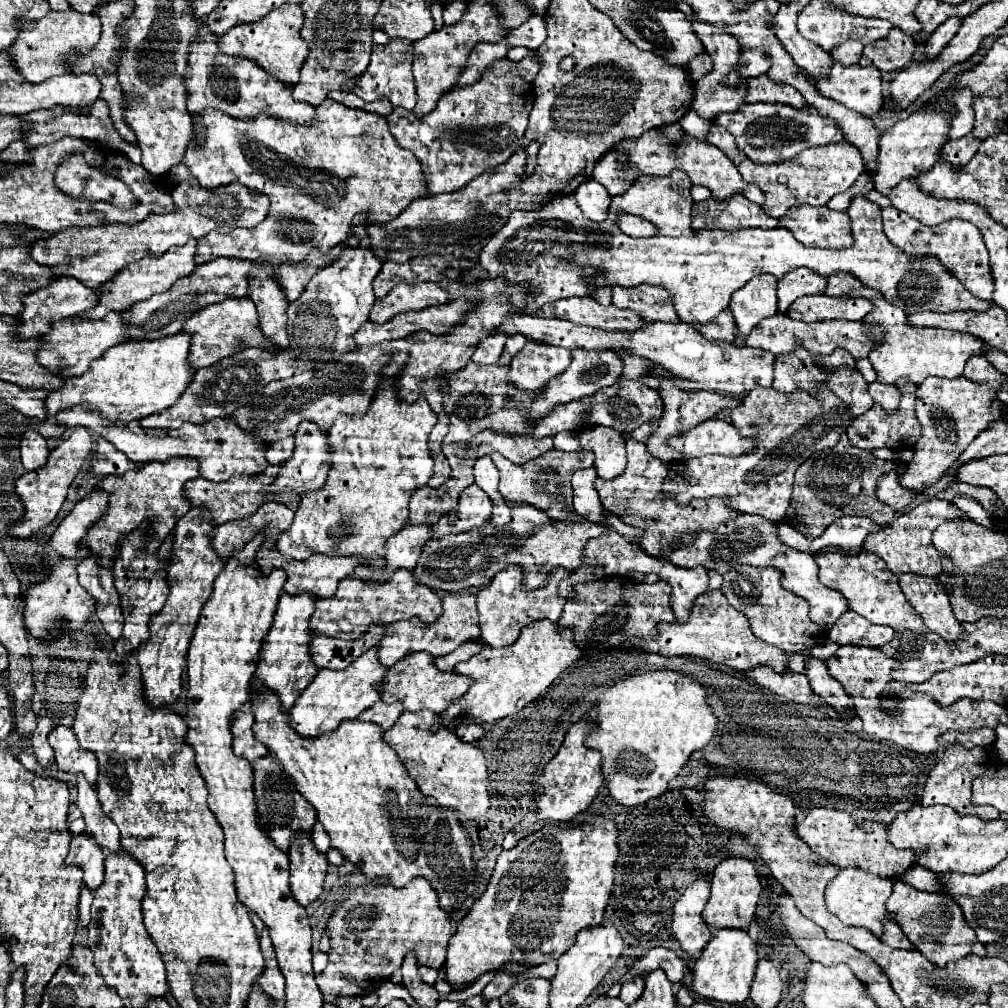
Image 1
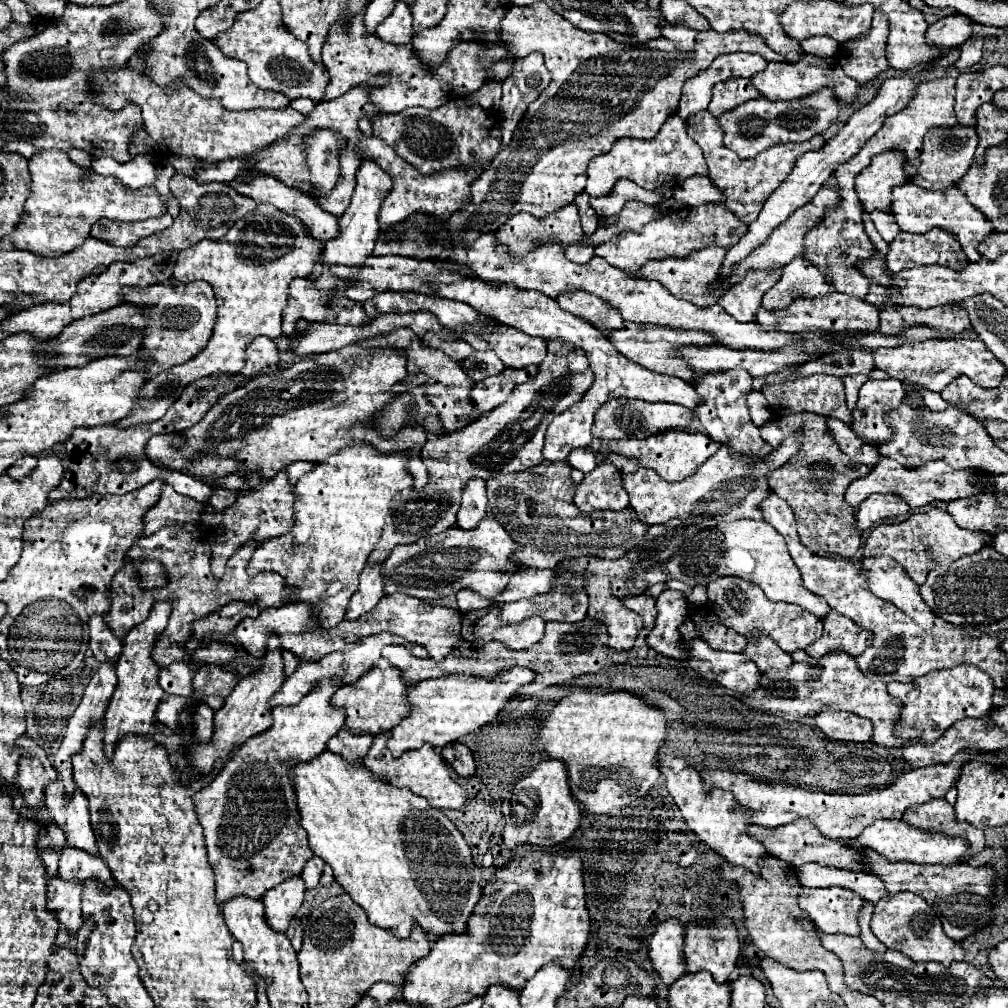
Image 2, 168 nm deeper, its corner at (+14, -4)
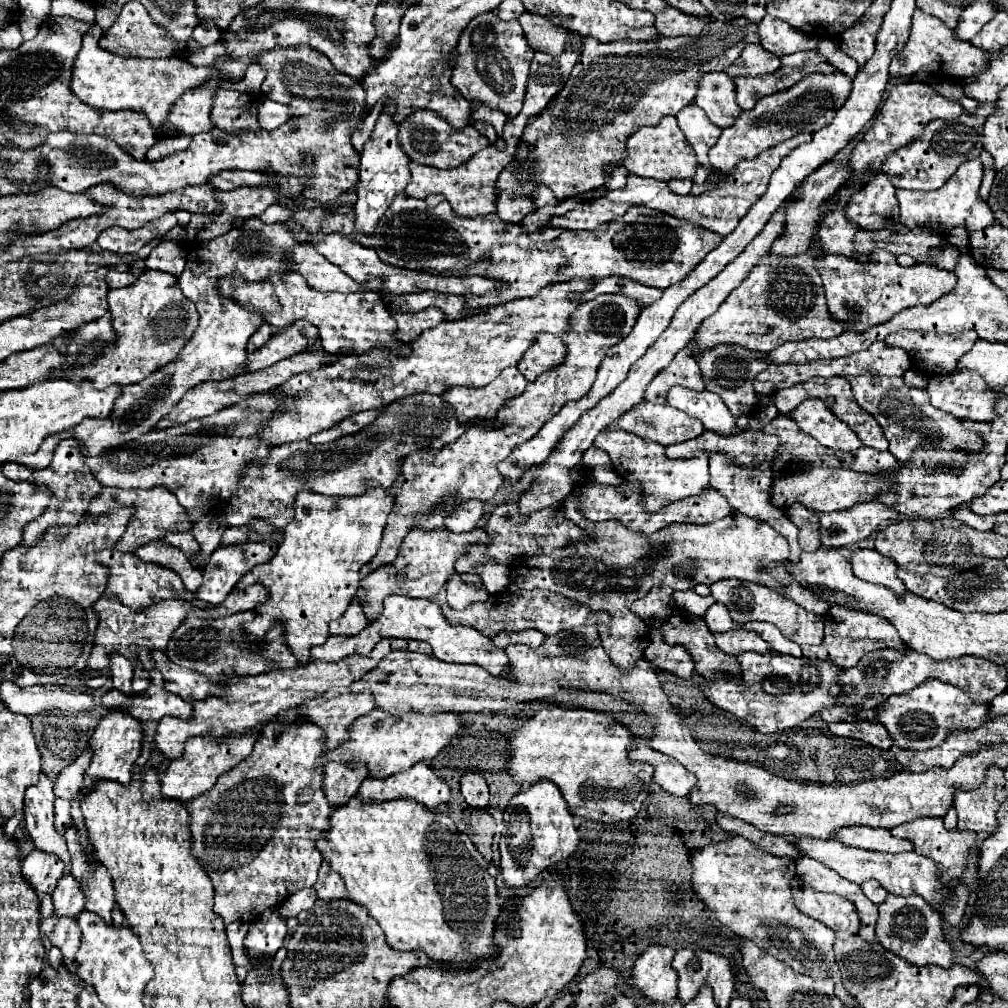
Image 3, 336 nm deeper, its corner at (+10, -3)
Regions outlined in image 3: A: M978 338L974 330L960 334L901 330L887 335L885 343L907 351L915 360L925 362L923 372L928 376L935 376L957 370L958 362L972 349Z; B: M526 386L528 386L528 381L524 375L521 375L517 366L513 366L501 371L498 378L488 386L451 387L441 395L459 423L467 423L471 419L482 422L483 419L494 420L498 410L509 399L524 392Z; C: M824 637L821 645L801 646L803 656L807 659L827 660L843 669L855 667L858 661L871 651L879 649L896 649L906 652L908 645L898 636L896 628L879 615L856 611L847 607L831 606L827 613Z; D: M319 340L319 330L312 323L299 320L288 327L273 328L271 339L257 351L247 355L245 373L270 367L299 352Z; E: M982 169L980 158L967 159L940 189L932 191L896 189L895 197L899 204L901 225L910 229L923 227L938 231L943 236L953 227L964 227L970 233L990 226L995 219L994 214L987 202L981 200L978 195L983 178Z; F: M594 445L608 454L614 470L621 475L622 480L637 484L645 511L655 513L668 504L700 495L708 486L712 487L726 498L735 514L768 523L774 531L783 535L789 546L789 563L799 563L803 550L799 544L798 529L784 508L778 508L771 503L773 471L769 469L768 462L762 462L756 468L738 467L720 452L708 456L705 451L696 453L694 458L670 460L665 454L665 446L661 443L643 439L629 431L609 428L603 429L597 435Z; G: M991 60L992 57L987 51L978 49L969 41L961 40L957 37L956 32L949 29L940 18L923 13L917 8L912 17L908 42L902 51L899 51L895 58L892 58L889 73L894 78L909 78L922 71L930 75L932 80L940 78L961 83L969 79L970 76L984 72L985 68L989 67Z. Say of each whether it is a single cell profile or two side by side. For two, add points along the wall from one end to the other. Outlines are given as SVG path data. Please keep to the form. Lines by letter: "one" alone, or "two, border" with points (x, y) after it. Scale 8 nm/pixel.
A: one
B: one
C: one
D: one
E: one
F: two, border (709, 456), (708, 471), (709, 485)
G: one

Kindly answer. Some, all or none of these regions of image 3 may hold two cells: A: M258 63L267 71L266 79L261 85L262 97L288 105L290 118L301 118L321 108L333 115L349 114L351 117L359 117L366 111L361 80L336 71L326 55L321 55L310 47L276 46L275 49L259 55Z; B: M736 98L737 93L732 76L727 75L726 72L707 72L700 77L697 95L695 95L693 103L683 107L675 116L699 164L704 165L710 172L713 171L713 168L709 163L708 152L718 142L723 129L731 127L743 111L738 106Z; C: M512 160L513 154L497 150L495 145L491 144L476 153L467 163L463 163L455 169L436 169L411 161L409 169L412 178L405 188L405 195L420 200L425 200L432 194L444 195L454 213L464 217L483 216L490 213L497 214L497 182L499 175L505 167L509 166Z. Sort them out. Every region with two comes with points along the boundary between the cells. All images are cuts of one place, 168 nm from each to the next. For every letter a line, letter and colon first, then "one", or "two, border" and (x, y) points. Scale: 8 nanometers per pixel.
A: one
B: two, border (693, 103), (707, 117), (722, 129)
C: one

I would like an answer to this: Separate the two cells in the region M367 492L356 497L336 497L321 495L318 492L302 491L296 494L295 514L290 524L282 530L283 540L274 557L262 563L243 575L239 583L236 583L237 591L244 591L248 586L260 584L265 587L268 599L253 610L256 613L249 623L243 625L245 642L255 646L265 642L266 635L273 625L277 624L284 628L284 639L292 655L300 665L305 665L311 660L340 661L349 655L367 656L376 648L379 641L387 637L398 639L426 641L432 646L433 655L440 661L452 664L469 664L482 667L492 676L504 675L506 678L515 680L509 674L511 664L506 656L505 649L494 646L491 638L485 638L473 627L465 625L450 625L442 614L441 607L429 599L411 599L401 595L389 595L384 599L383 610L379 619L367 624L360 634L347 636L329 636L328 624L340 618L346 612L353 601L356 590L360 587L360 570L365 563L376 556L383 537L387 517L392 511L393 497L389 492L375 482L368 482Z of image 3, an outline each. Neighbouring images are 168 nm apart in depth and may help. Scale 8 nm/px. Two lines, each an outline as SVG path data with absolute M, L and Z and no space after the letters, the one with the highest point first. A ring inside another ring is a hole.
M368 482L367 486L367 492L356 497L324 496L310 491L296 494L294 518L282 530L283 540L274 557L243 575L235 585L237 591L244 591L248 586L260 584L268 593L268 599L253 610L257 617L243 625L245 642L255 646L262 645L269 629L275 624L280 625L284 628L288 649L300 665L305 665L310 662L311 649L328 640L328 624L340 618L353 601L354 594L360 587L360 570L376 556L387 517L392 511L393 497L389 492L375 482Z
M389 595L384 599L383 610L379 619L367 624L360 634L347 636L329 636L321 646L311 649L311 660L340 661L349 655L367 656L376 648L379 641L390 637L398 639L426 641L432 646L433 655L440 661L452 664L469 664L482 667L492 676L504 675L515 680L509 674L511 664L506 656L505 649L494 646L491 638L485 638L473 627L465 625L450 625L442 614L441 607L429 599L411 599L401 595Z

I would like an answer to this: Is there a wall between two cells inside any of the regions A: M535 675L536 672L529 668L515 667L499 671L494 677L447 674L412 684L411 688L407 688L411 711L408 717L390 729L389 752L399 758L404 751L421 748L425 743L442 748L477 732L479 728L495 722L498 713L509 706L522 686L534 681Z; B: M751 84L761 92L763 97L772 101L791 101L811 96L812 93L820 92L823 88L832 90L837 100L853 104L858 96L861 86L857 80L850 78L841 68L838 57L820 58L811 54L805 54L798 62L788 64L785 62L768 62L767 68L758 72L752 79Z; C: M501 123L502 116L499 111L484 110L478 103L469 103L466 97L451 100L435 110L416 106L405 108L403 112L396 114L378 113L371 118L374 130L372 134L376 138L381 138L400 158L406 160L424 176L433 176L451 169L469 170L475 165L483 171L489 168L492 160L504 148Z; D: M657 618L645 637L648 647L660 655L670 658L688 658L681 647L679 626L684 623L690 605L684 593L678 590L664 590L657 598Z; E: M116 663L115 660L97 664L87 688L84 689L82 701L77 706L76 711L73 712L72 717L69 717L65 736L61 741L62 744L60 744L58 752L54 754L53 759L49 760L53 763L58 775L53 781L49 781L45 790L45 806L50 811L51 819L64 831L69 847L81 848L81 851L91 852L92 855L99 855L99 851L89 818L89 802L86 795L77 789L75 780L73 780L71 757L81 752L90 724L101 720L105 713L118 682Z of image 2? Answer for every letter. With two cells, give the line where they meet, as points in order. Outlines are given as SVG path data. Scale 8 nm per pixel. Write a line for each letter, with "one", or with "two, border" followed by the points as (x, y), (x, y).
A: one
B: one
C: one
D: one
E: two, border (58, 773), (61, 786), (66, 795), (70, 795), (77, 790)

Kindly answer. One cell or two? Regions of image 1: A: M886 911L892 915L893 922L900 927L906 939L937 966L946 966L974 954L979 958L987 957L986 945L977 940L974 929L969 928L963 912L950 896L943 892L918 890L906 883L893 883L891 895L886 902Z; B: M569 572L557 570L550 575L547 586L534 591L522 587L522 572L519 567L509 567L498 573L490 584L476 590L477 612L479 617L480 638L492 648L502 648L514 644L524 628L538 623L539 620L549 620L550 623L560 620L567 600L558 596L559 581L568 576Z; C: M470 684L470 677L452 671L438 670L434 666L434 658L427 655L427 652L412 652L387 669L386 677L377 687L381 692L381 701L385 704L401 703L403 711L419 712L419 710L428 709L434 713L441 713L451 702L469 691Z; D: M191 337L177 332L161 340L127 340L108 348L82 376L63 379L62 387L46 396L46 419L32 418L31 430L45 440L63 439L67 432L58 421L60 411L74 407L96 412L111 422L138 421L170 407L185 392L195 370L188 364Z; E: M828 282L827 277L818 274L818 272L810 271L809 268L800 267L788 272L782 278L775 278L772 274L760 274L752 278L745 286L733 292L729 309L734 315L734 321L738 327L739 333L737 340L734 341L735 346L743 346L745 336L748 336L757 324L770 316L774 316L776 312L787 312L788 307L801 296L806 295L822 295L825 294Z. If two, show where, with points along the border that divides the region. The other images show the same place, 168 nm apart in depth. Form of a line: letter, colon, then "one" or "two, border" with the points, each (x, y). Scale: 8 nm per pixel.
A: one
B: one
C: one
D: one
E: two, border (777, 279), (776, 307), (779, 310)

